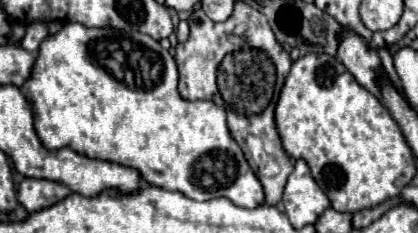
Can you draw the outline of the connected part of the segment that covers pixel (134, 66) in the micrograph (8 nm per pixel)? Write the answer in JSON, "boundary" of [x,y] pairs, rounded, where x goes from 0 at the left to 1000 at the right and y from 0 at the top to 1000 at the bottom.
{"boundary":[[[153,99],[153,116],[134,142],[120,150],[115,167],[100,176],[96,193],[96,236],[86,253],[77,330],[53,365],[53,399],[62,408],[62,425],[77,442],[77,476],[81,476],[81,536],[86,536],[86,571],[96,588],[96,605],[115,631],[115,639],[148,639],[148,631],[167,631],[172,648],[206,665],[215,682],[239,682],[239,691],[263,691],[263,700],[282,700],[292,717],[316,717],[335,742],[335,760],[373,803],[402,811],[402,820],[431,820],[455,854],[469,863],[498,863],[498,854],[517,854],[517,845],[541,845],[550,854],[560,880],[569,888],[617,888],[632,871],[632,811],[627,785],[617,777],[617,760],[608,751],[608,734],[598,725],[579,639],[569,631],[569,614],[555,597],[545,545],[541,545],[541,494],[536,468],[507,433],[445,433],[431,416],[426,399],[426,296],[416,270],[416,245],[359,150],[344,142],[301,142],[301,133],[278,133],[278,124],[215,124],[201,116],[191,99]]]}

